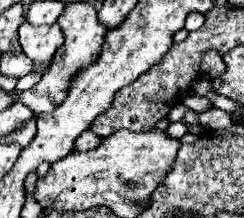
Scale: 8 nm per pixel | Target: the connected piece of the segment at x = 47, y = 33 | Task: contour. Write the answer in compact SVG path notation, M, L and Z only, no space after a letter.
M25 21L19 27L19 43L23 47L23 53L27 57L31 57L33 63L37 65L37 69L31 75L25 75L23 79L17 81L17 89L21 91L21 89L33 87L39 81L45 65L51 63L53 53L63 43L63 33L61 33L61 27L57 23L35 27L35 25Z

